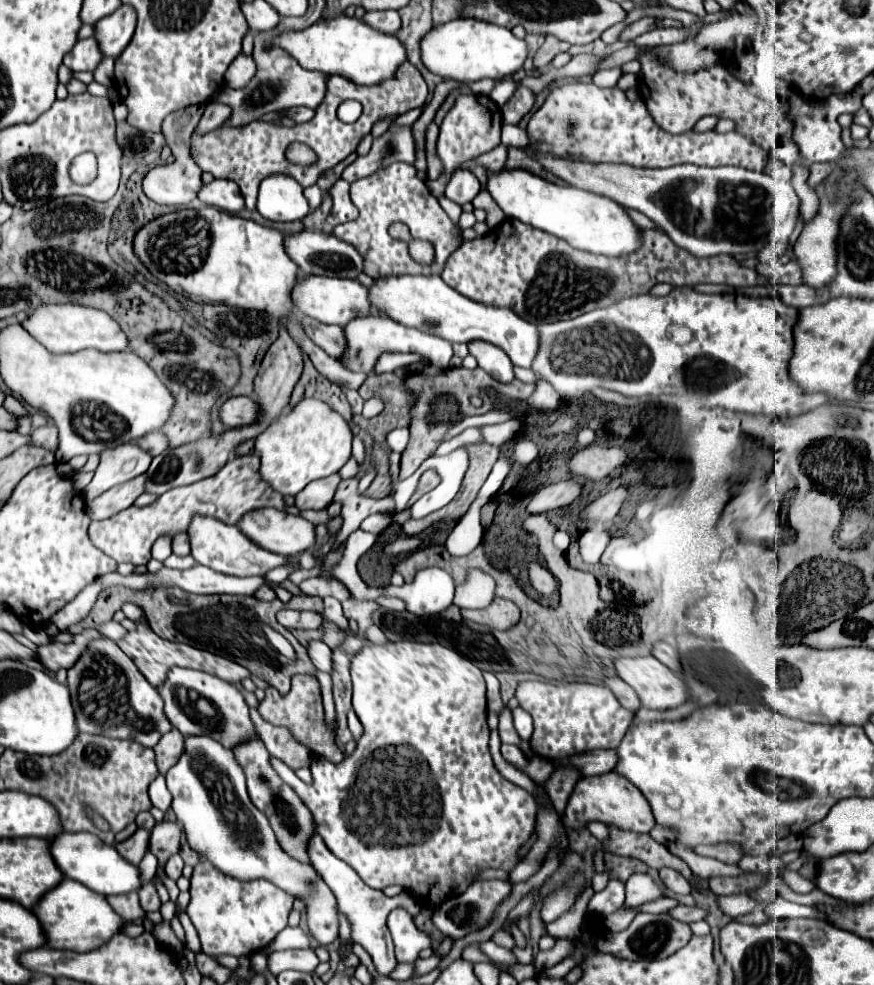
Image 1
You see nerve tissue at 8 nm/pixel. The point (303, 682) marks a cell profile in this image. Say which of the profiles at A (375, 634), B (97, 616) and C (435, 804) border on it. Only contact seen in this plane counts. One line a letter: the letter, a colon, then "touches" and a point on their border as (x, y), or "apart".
A: apart
B: touches (290, 684)
C: touches (328, 760)

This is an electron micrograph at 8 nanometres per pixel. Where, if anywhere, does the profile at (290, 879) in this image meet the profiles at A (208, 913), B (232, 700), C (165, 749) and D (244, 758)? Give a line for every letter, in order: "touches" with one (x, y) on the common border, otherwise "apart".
A: touches (250, 880)
B: touches (212, 738)
C: touches (179, 758)
D: touches (264, 814)

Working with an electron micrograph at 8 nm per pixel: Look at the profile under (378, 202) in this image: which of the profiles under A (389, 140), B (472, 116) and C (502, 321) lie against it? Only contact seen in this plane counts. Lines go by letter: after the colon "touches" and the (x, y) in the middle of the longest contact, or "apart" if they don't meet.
A: touches (380, 169)
B: touches (429, 190)
C: touches (407, 274)

